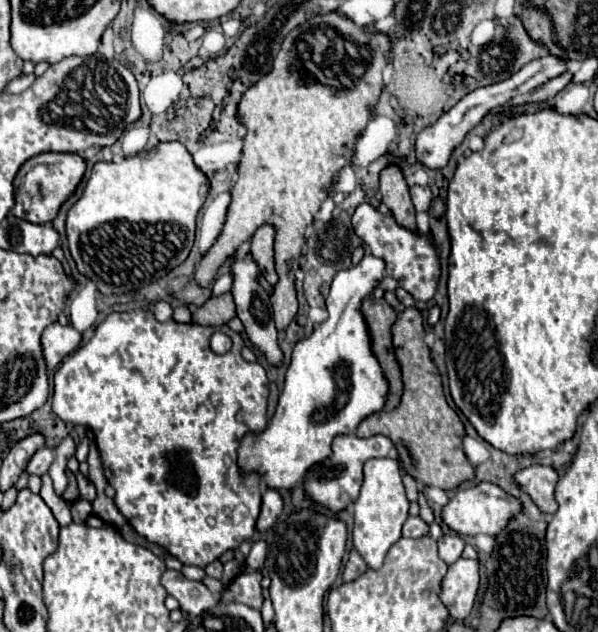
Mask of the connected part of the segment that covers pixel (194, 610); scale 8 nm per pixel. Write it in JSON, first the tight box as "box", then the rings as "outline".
{"box":[161,570,217,616],"outline":[[[165,570],[161,576],[161,584],[169,596],[177,598],[177,602],[181,604],[181,610],[189,612],[191,616],[199,616],[201,612],[217,606],[215,596],[207,590],[203,582],[187,580],[177,570]]]}

